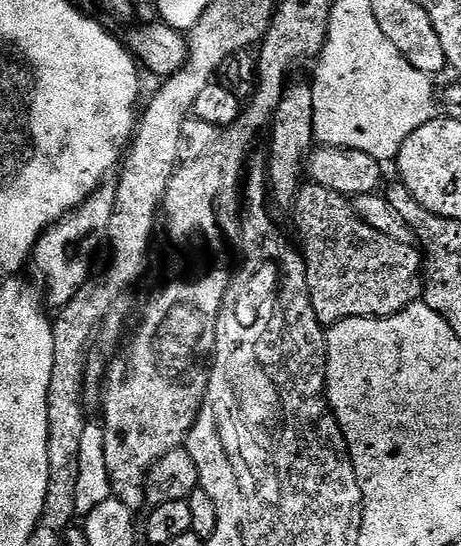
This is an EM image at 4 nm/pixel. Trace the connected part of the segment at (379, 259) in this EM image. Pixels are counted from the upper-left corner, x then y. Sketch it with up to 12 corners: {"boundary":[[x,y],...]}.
{"boundary":[[302,184],[291,210],[322,327],[423,297],[423,257]]}

